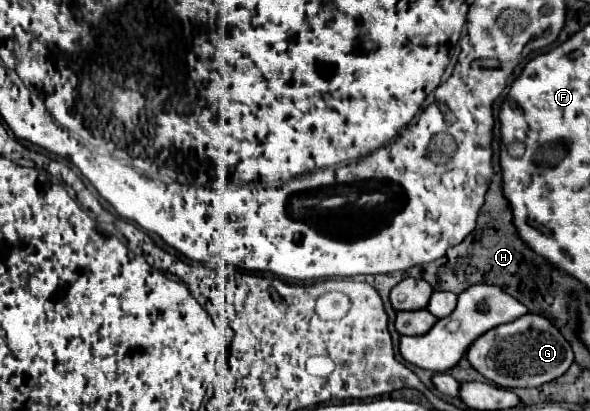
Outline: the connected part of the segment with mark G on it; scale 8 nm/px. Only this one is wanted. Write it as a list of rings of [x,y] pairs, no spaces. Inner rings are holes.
[[[522,315],[512,323],[498,325],[488,333],[480,335],[466,351],[466,359],[470,365],[482,373],[488,381],[496,383],[498,387],[516,389],[516,387],[540,387],[542,383],[554,381],[556,377],[564,375],[574,361],[572,349],[562,333],[542,315]],[[512,349],[518,351],[516,359],[512,357]]]

